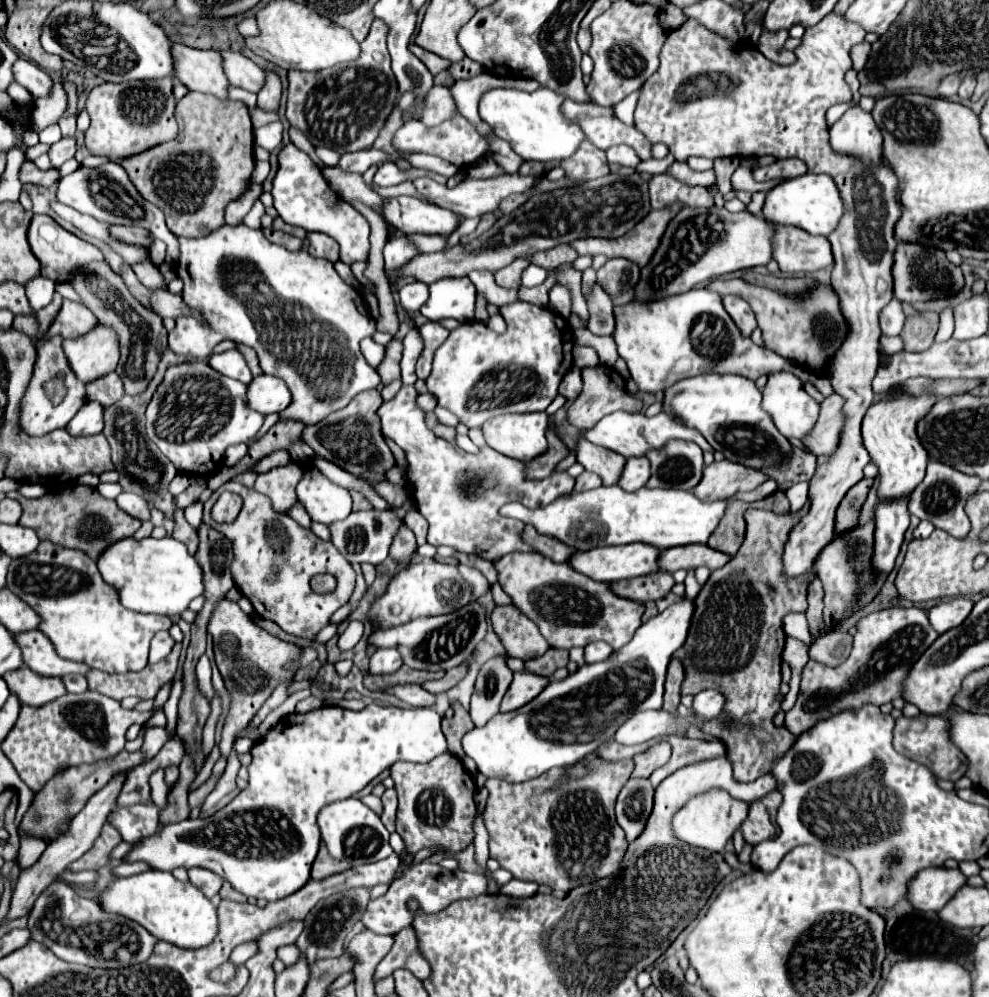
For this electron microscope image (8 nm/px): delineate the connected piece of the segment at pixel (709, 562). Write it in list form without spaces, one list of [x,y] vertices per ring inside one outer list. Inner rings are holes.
[[[706,544],[674,546],[674,548],[660,550],[660,554],[658,554],[658,566],[670,574],[674,574],[680,568],[690,570],[690,568],[698,568],[698,566],[716,570],[716,568],[722,568],[722,564],[726,564],[728,560],[730,560],[728,554],[712,550]]]

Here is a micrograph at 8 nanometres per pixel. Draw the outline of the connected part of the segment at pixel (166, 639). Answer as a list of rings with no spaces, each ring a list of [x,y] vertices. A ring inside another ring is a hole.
[[[168,630],[158,632],[158,634],[152,638],[152,644],[150,644],[150,664],[156,664],[158,660],[166,658],[174,645],[175,641]]]

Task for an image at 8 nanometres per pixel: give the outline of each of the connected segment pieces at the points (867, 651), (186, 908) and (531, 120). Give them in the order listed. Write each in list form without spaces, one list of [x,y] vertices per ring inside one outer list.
[[[894,606],[868,614],[858,622],[854,648],[846,662],[836,668],[826,668],[820,662],[808,660],[802,668],[802,682],[796,706],[786,714],[784,726],[798,738],[816,722],[826,720],[842,710],[860,708],[864,704],[882,706],[892,698],[900,698],[900,684],[908,676],[914,660],[938,638],[938,632],[928,622],[924,610],[910,606]]]
[[[148,870],[136,876],[116,878],[106,886],[104,892],[100,892],[98,904],[102,904],[104,912],[130,918],[158,940],[172,942],[180,948],[202,948],[210,944],[218,928],[218,916],[212,902],[190,882],[178,882],[170,872]]]
[[[492,88],[480,96],[480,116],[488,122],[496,136],[506,140],[522,160],[560,160],[568,158],[578,150],[578,144],[586,138],[576,122],[566,120],[560,114],[562,96],[548,88],[536,92],[522,92],[516,88]]]

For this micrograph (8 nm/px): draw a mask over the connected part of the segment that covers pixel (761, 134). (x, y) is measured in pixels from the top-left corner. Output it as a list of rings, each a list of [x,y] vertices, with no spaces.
[[[832,12],[830,16],[826,16],[826,20],[818,22],[814,28],[806,28],[806,34],[804,34],[804,38],[802,38],[802,44],[796,48],[796,64],[792,64],[792,66],[780,66],[780,64],[776,64],[776,62],[770,62],[770,60],[768,60],[768,58],[766,58],[766,56],[764,56],[756,46],[752,46],[748,40],[742,40],[742,42],[730,42],[728,38],[724,38],[724,36],[720,36],[720,34],[716,34],[716,32],[708,30],[706,26],[698,24],[698,20],[688,18],[680,28],[676,28],[676,30],[672,30],[672,32],[670,32],[670,36],[668,36],[668,40],[666,40],[666,44],[664,44],[664,48],[662,48],[662,52],[660,52],[660,66],[658,66],[658,70],[654,72],[654,76],[650,76],[650,80],[646,80],[646,84],[640,88],[640,98],[638,98],[636,112],[634,112],[634,124],[636,124],[636,128],[638,128],[638,130],[648,138],[648,140],[650,140],[650,144],[658,144],[658,142],[666,144],[666,146],[668,146],[668,150],[670,150],[670,154],[674,156],[674,160],[676,160],[676,162],[686,162],[690,156],[702,156],[702,158],[724,158],[724,156],[730,156],[730,158],[746,158],[746,156],[748,156],[748,158],[758,158],[758,156],[766,156],[766,154],[770,154],[770,156],[774,156],[774,158],[800,158],[800,160],[804,160],[804,162],[806,162],[806,166],[808,166],[808,170],[810,170],[810,172],[814,172],[814,174],[822,174],[822,172],[824,172],[824,174],[828,174],[828,176],[836,182],[836,186],[838,186],[838,190],[840,190],[840,194],[842,194],[844,214],[842,214],[842,218],[840,218],[840,222],[838,222],[836,230],[834,230],[834,232],[830,232],[828,240],[830,240],[830,244],[832,244],[832,252],[834,252],[832,288],[834,288],[834,292],[838,294],[838,300],[840,300],[840,312],[842,312],[842,316],[844,316],[844,320],[846,320],[846,324],[848,324],[848,334],[846,334],[846,338],[844,338],[842,346],[838,348],[838,352],[834,352],[834,356],[832,356],[832,360],[830,360],[828,368],[824,370],[824,376],[830,380],[830,384],[832,384],[834,392],[836,392],[836,394],[840,394],[840,396],[844,398],[844,406],[842,406],[842,414],[844,414],[844,428],[842,428],[840,444],[838,444],[836,452],[834,452],[834,454],[830,454],[830,456],[828,456],[828,460],[826,460],[824,464],[818,464],[818,466],[816,466],[816,472],[814,472],[814,476],[810,478],[810,510],[808,510],[808,514],[806,514],[806,516],[802,516],[802,520],[792,528],[792,532],[790,532],[790,536],[788,536],[788,542],[786,542],[786,546],[784,546],[782,564],[784,564],[784,572],[786,572],[786,576],[792,576],[792,578],[802,576],[806,570],[810,570],[810,568],[814,566],[816,558],[820,556],[820,552],[824,550],[824,546],[828,546],[828,544],[832,542],[832,538],[834,538],[834,512],[836,512],[836,508],[838,508],[838,504],[840,504],[842,496],[848,492],[848,488],[852,488],[858,480],[862,480],[862,478],[864,478],[862,470],[864,470],[864,466],[870,462],[870,454],[868,454],[868,450],[866,450],[866,448],[864,448],[864,444],[862,444],[860,424],[862,424],[862,418],[864,418],[866,410],[870,408],[870,404],[872,404],[872,400],[874,400],[874,392],[872,392],[870,382],[872,382],[872,378],[874,378],[874,374],[876,374],[876,370],[878,370],[878,364],[880,364],[878,340],[880,340],[882,332],[880,332],[880,324],[878,324],[878,314],[880,314],[880,310],[882,310],[882,308],[892,300],[892,298],[894,298],[894,278],[892,278],[892,264],[894,264],[894,252],[896,252],[894,224],[896,224],[898,216],[902,214],[902,212],[900,212],[900,204],[898,204],[898,200],[896,200],[898,180],[896,180],[894,172],[892,172],[886,164],[878,164],[878,166],[874,166],[874,164],[864,164],[864,162],[862,162],[862,160],[858,160],[856,156],[842,154],[842,152],[834,152],[834,150],[830,148],[830,142],[828,142],[828,138],[830,138],[830,136],[828,136],[828,124],[826,124],[826,110],[828,110],[832,104],[838,104],[838,102],[850,102],[850,100],[852,100],[850,88],[848,88],[848,84],[846,84],[846,80],[844,80],[844,74],[852,68],[850,48],[852,48],[854,44],[864,42],[864,36],[866,36],[866,30],[864,30],[860,24],[854,24],[854,22],[846,20],[844,16],[836,16],[836,14]]]

